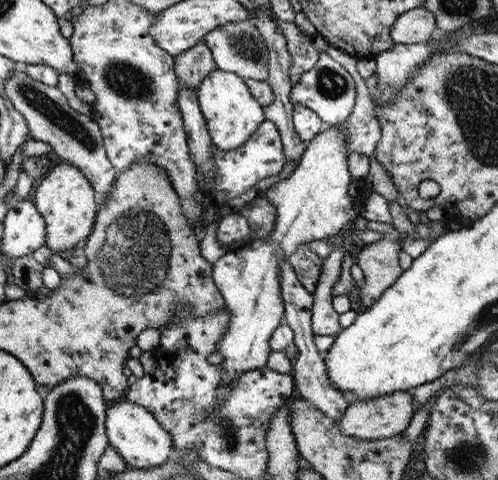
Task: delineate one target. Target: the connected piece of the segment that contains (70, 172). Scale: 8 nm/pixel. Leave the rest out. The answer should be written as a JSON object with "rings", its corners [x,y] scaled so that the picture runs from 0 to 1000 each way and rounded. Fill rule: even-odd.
{"rings":[[[124,340],[112,348],[104,348],[68,402],[66,425],[72,429],[76,444],[88,454],[88,463],[92,463],[90,510],[108,527],[141,521],[141,517],[157,513],[161,504],[173,504],[191,469],[195,438],[201,429],[201,421],[193,417],[187,388],[157,350],[151,350],[145,342],[141,344]]]}

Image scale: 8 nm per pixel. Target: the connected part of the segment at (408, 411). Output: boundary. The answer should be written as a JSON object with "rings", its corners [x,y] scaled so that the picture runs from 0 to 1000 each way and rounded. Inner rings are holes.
{"rings":[[[791,815],[771,827],[739,829],[697,842],[695,856],[679,873],[677,885],[687,904],[719,917],[767,917],[803,906],[819,892],[827,873],[827,825],[817,815]]]}

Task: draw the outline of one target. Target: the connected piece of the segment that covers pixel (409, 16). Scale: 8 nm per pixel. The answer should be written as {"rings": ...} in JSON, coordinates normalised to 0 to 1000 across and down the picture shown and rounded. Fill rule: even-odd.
{"rings":[[[847,13],[803,27],[783,60],[783,75],[795,92],[851,90],[880,65],[871,29]]]}

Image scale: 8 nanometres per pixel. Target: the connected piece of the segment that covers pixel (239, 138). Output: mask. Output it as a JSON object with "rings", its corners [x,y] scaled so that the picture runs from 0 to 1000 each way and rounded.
{"rings":[[[442,142],[426,146],[396,185],[402,229],[416,254],[424,296],[448,317],[474,315],[514,277],[514,269],[530,254],[528,221],[510,204],[490,163],[470,150],[450,150]]]}

